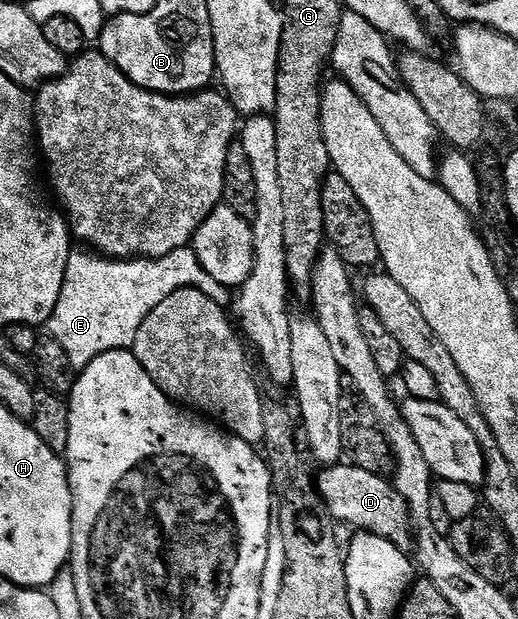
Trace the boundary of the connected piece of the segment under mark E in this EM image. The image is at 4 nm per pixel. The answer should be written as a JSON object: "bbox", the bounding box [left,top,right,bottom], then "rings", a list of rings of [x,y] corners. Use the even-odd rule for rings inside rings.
{"bbox":[46,246,233,372],"rings":[[[188,246],[161,258],[109,258],[80,249],[84,248],[73,249],[66,264],[62,296],[58,296],[58,304],[54,304],[54,312],[46,324],[47,333],[62,344],[66,356],[70,356],[72,369],[77,372],[85,370],[106,352],[131,348],[138,328],[142,328],[142,320],[146,320],[166,296],[174,296],[174,292],[182,288],[194,288],[222,307],[233,305],[233,291],[218,284],[218,280],[202,268],[196,251]]]}

